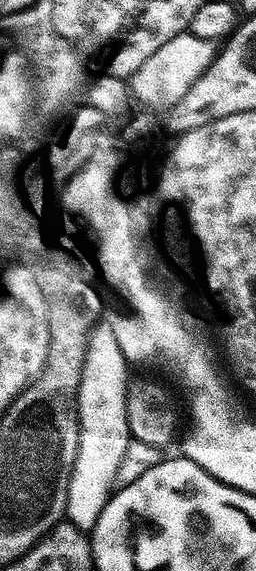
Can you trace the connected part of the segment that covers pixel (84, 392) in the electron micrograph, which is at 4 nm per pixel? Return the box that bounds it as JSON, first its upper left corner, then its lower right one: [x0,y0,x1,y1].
[67,322,132,532]

